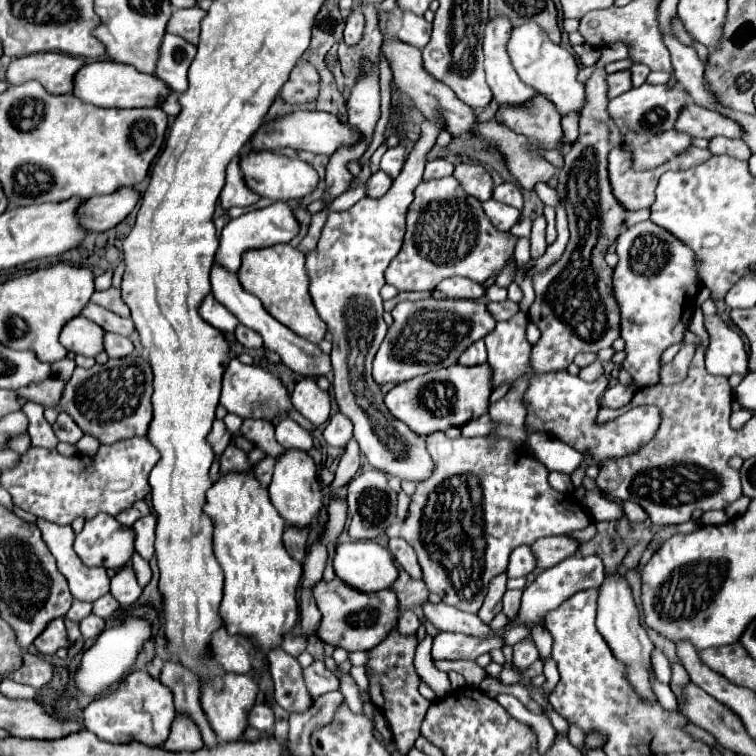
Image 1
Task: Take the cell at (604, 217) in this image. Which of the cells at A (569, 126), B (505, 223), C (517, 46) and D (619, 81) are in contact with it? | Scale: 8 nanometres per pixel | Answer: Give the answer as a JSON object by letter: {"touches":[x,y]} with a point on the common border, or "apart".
{"A":{"touches":[578,133]},"B":"apart","C":{"touches":[586,100]},"D":{"touches":[607,87]}}

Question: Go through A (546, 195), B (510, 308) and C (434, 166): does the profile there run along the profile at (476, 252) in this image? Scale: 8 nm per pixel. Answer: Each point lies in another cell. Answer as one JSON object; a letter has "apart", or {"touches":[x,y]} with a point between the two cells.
{"A":"apart","B":"apart","C":{"touches":[439,177]}}

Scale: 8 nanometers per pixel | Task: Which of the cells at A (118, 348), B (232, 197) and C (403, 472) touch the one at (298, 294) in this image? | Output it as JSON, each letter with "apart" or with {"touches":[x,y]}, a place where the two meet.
{"A":"apart","B":"apart","C":{"touches":[310,294]}}

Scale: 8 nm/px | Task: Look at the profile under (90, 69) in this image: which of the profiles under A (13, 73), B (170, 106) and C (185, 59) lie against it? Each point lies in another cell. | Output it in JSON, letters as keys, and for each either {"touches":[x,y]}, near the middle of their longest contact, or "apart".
{"A":{"touches":[73,77]},"B":{"touches":[163,97]},"C":{"touches":[163,82]}}

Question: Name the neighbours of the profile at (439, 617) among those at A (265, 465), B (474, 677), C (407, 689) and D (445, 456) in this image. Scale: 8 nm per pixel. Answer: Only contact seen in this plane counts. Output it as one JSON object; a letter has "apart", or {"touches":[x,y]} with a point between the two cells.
{"A":"apart","B":"apart","C":"apart","D":{"touches":[458,608]}}

